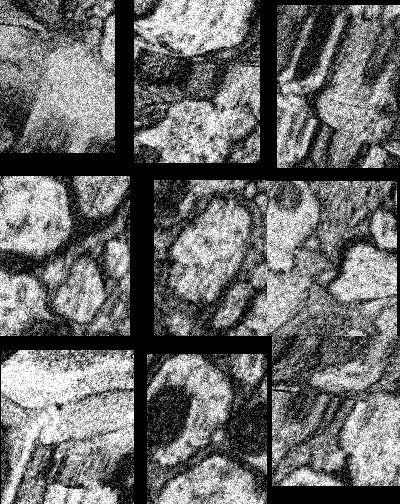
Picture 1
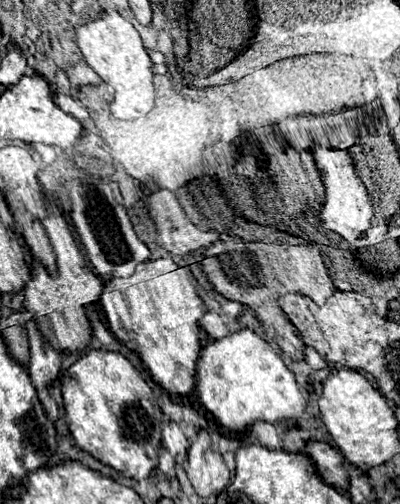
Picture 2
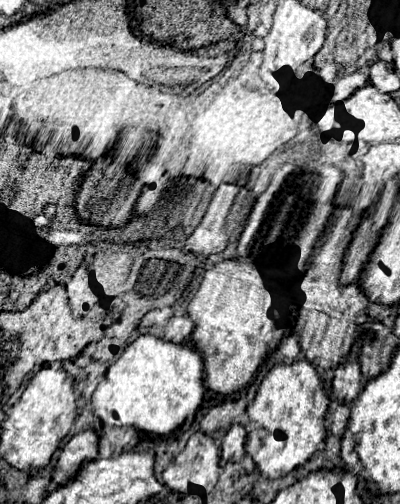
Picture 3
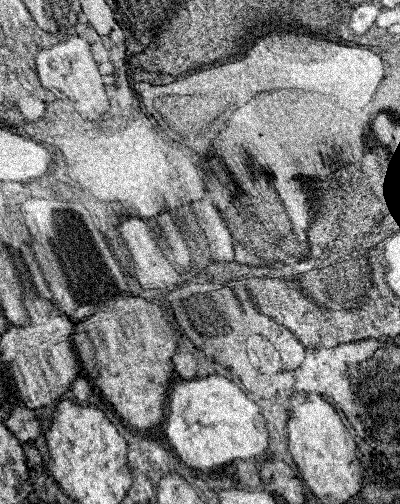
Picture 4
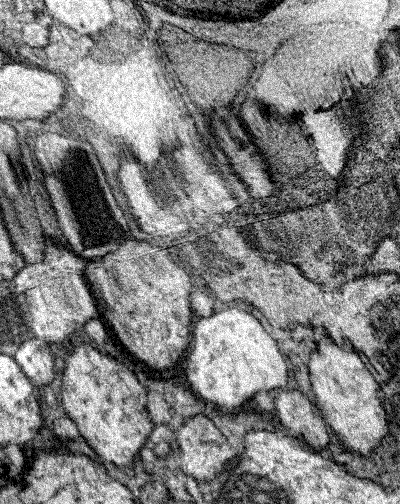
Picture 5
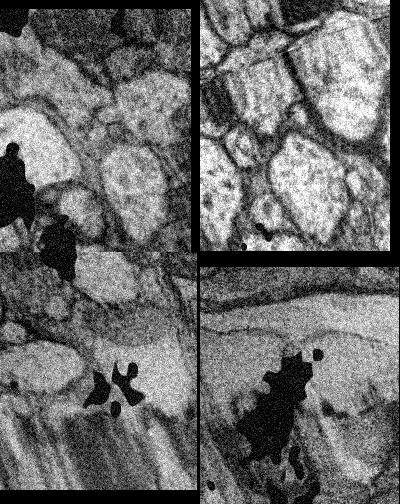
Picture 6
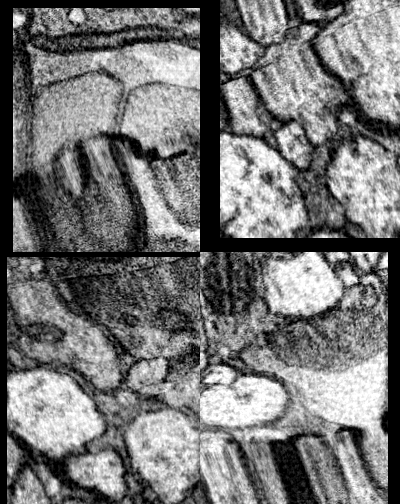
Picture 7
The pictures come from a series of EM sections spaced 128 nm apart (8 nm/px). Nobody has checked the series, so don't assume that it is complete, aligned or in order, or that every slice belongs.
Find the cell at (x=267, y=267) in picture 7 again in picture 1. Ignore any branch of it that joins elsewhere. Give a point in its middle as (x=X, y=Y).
(x=292, y=211)

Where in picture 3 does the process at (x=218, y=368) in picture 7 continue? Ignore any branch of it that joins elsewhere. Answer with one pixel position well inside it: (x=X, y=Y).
(x=382, y=77)

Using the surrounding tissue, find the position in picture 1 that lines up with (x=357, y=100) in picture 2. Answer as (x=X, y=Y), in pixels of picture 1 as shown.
(x=52, y=445)

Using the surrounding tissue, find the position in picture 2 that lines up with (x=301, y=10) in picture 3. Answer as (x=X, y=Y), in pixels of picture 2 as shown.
(x=106, y=25)

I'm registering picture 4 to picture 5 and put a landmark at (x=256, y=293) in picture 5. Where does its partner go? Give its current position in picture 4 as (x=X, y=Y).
(x=238, y=362)

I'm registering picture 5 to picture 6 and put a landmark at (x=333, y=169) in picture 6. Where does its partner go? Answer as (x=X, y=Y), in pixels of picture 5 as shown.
(x=134, y=396)

